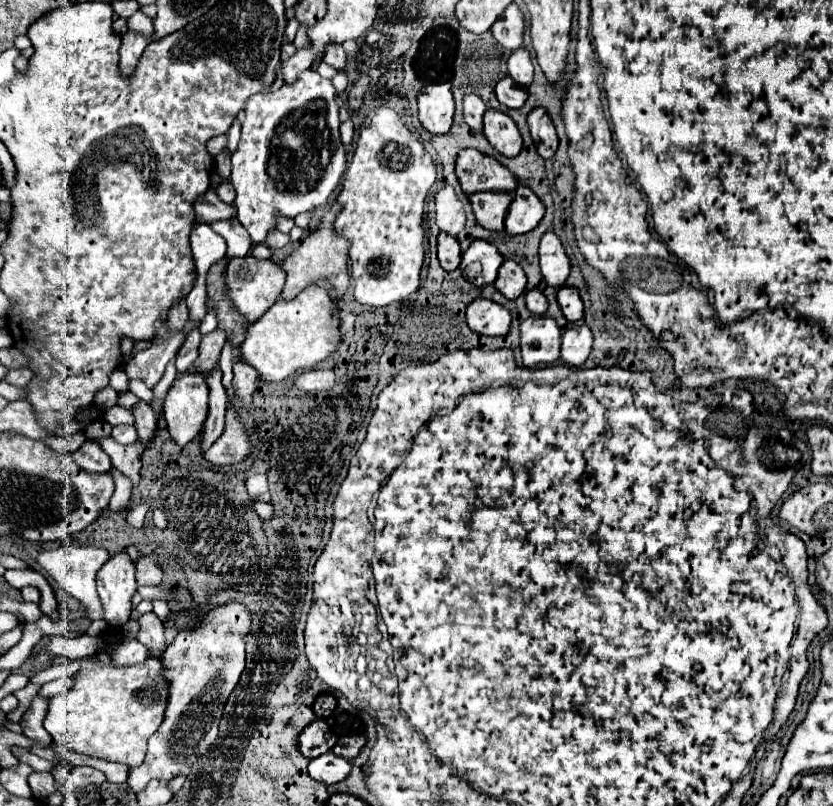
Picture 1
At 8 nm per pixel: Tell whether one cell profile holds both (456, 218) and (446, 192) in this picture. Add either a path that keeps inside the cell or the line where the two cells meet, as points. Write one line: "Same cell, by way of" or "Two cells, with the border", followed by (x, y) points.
Same cell, by way of (448, 205)

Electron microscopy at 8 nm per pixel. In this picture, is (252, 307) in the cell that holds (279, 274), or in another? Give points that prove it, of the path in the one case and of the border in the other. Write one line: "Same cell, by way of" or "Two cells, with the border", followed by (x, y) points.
Same cell, by way of (258, 285)

